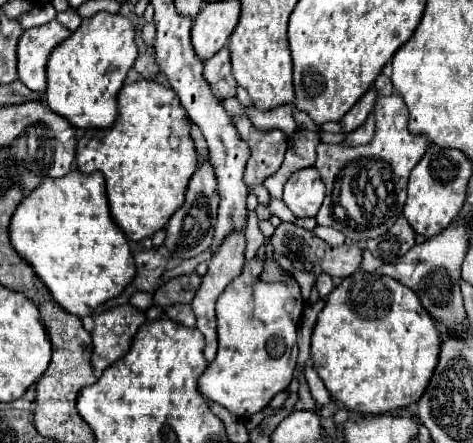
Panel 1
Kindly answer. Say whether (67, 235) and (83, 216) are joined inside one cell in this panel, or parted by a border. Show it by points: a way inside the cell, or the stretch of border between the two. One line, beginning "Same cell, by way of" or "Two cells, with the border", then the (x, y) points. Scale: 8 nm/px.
Same cell, by way of (74, 223)

